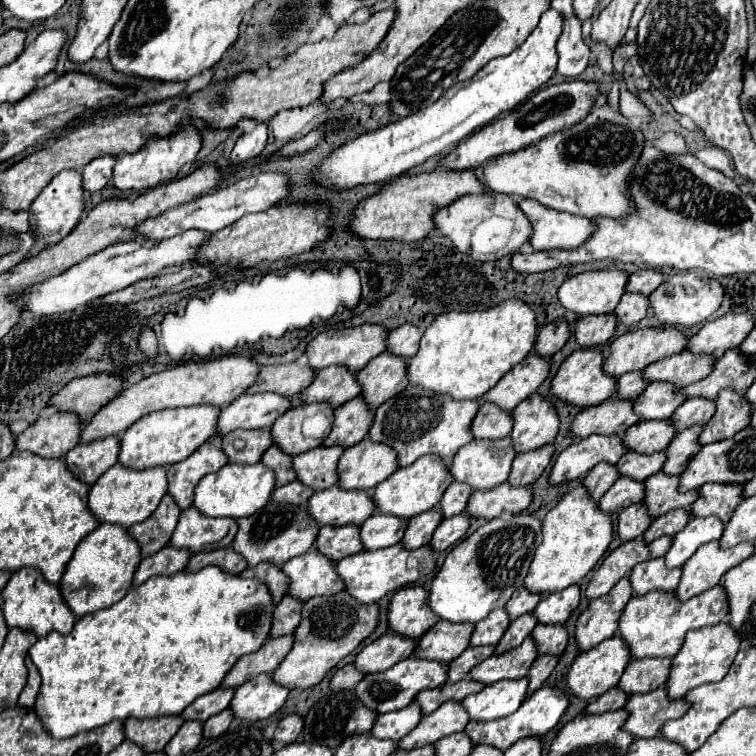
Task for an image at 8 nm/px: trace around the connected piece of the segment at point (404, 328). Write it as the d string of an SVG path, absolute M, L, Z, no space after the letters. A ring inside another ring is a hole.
M401 325L397 329L391 329L387 333L387 351L405 359L411 359L417 349L419 349L419 341L421 341L423 331L417 329L415 325Z

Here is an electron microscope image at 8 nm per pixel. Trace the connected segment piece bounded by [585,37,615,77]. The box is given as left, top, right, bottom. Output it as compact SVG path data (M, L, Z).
M589 37L585 39L585 43L591 47L591 51L595 53L597 61L599 61L599 67L605 71L605 73L611 73L613 77L613 63L611 63L611 49L605 45L605 43L593 43Z

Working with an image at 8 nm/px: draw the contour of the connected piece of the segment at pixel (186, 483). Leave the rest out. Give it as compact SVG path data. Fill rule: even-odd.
M203 443L187 459L173 463L167 469L167 481L169 481L167 493L181 509L191 507L193 489L199 483L199 479L205 473L219 471L225 463L227 463L227 455L221 449L213 447L211 443Z

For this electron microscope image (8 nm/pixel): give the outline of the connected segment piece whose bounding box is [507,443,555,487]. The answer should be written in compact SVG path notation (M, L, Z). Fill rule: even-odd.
M553 443L539 447L535 451L527 451L527 453L519 453L513 459L511 465L511 473L509 473L509 485L513 487L531 487L535 479L539 479L539 475L545 471L545 467L551 461L553 455Z

